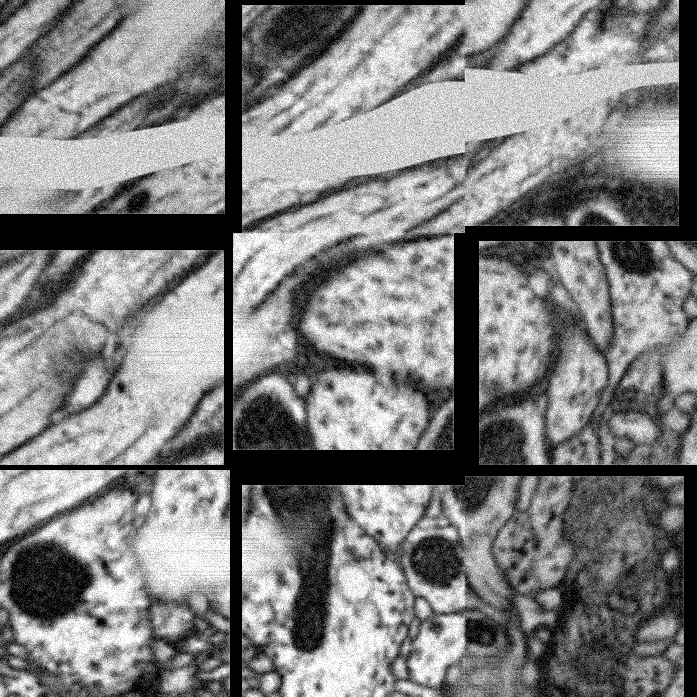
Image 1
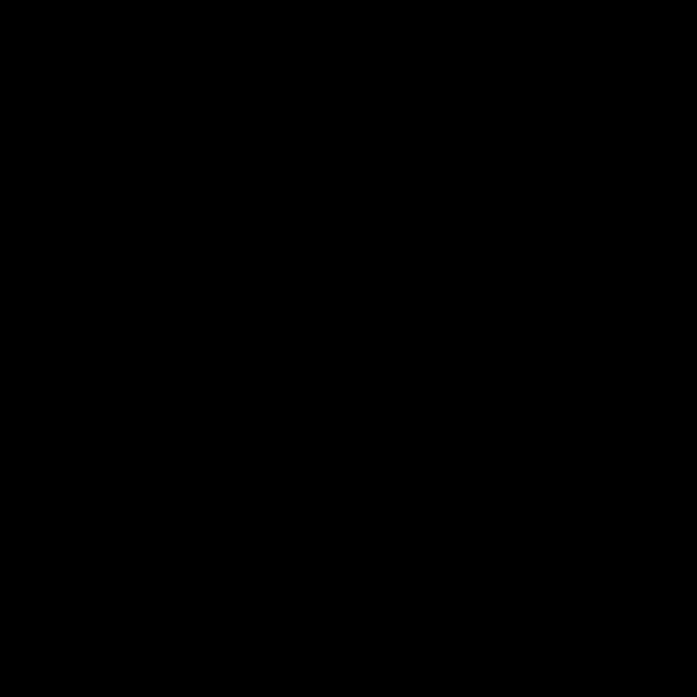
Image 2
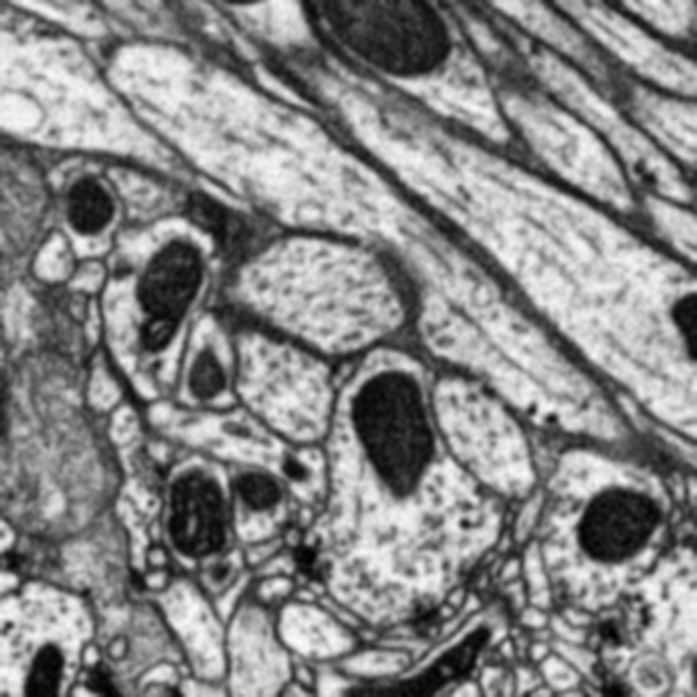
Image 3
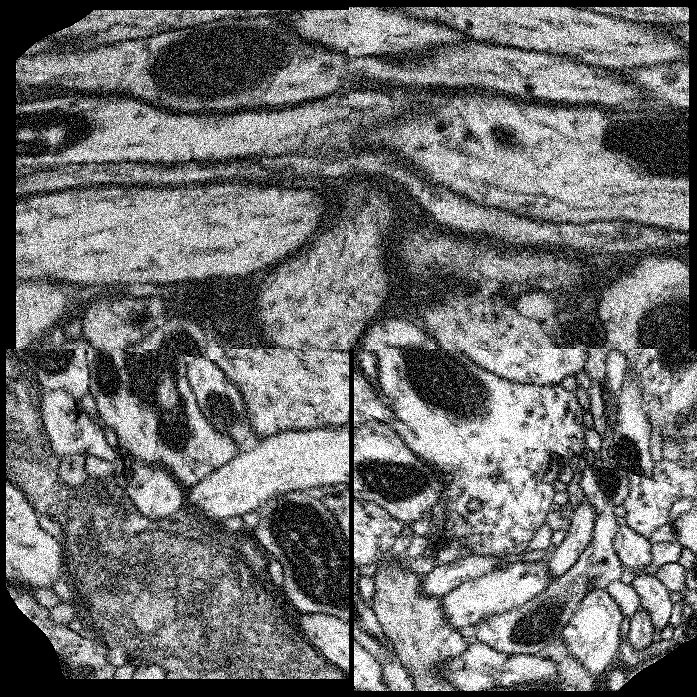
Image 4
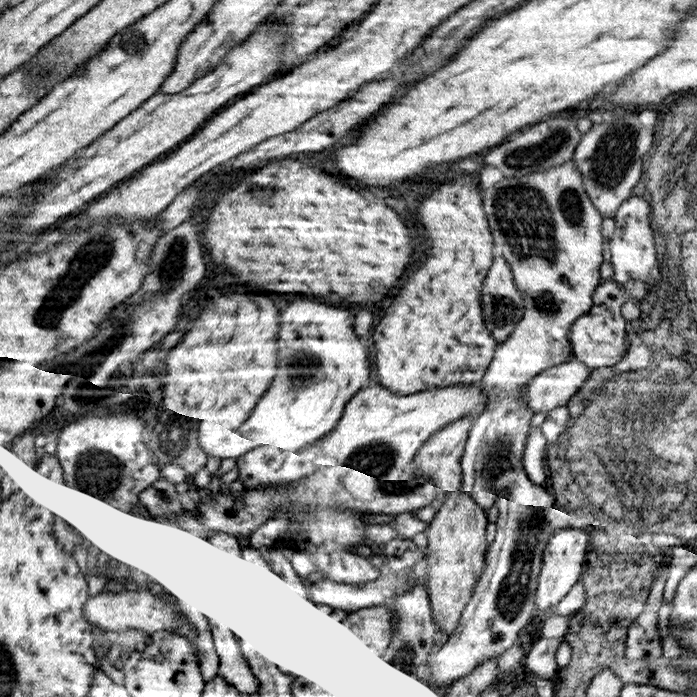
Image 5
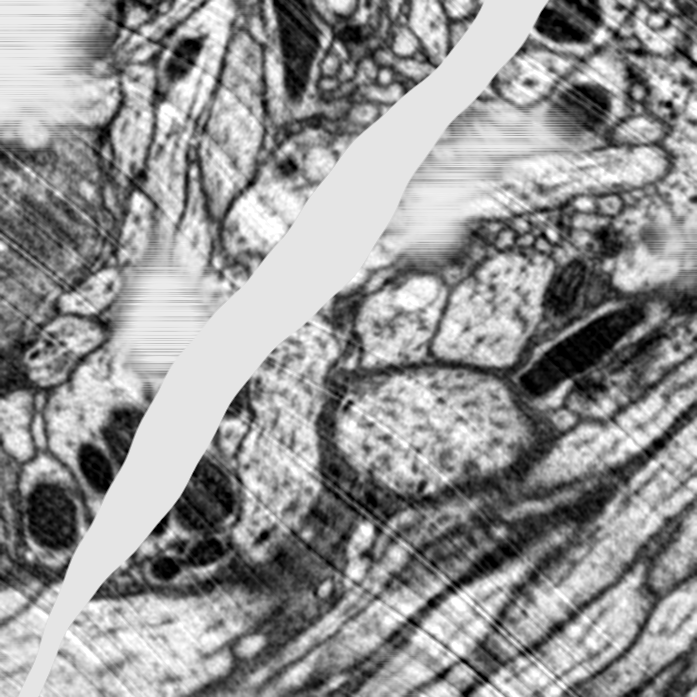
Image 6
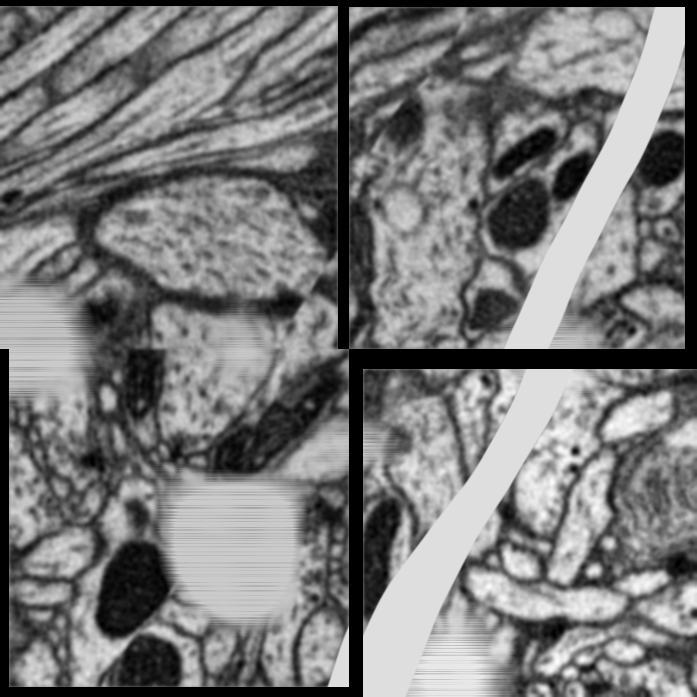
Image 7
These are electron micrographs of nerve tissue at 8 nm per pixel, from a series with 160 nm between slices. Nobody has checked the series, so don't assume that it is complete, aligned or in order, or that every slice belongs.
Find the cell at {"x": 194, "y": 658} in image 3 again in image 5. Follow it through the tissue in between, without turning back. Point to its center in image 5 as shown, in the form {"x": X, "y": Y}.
{"x": 563, "y": 556}

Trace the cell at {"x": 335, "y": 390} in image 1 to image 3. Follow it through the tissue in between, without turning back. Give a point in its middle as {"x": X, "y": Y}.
{"x": 285, "y": 386}

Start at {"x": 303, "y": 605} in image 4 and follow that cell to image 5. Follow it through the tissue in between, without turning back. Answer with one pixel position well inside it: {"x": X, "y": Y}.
{"x": 549, "y": 234}

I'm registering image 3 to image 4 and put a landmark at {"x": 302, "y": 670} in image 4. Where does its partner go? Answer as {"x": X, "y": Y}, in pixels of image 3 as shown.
{"x": 129, "y": 601}

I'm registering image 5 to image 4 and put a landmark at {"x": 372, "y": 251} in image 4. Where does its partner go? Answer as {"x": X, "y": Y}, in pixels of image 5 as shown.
{"x": 271, "y": 252}

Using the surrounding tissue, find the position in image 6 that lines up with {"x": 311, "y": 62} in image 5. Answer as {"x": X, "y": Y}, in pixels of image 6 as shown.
{"x": 409, "y": 617}

